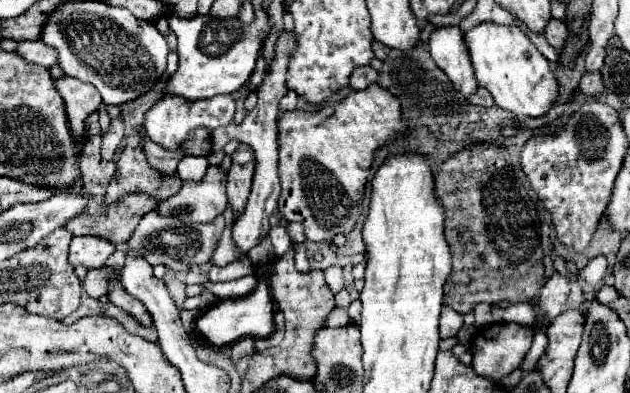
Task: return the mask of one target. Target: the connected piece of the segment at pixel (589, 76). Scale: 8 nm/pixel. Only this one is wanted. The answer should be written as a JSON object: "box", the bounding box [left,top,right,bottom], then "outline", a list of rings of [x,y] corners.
{"box":[580,72,604,96],"outline":[[[586,72],[580,80],[580,90],[588,96],[596,96],[598,92],[604,90],[604,82],[602,82],[602,76],[600,72]]]}

